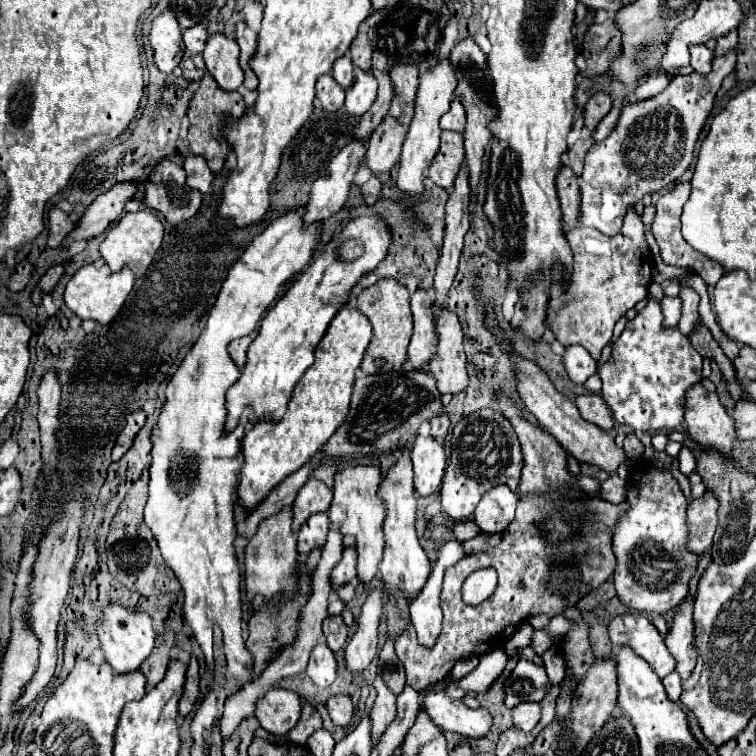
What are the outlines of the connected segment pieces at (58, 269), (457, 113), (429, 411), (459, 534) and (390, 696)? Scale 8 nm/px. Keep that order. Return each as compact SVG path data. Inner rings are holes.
M52 266L52 268L50 268L50 270L48 270L44 276L42 276L42 280L38 282L40 292L42 292L42 294L50 294L50 292L54 290L56 282L60 280L62 272L64 272L64 266Z
M458 98L452 100L450 110L440 118L440 128L442 130L454 130L454 132L464 132L464 124L466 124L466 116L464 116L464 108L460 104Z
M388 372L360 376L354 386L350 412L342 426L334 432L330 442L324 446L324 456L346 456L346 454L386 454L394 452L406 442L410 442L420 422L440 416L442 412L440 392L436 388L436 378L430 372Z
M466 520L466 522L456 522L456 524L454 524L454 528L452 528L452 532L454 532L454 536L456 536L456 540L458 540L458 542L466 542L466 540L474 538L476 534L480 534L480 532L478 532L478 528L474 526L474 522L472 522L472 520Z
M380 674L374 680L374 688L376 688L378 696L376 696L374 708L370 710L370 718L374 722L374 744L376 744L380 734L382 734L382 730L394 720L394 714L396 714L396 694L386 688L384 678Z

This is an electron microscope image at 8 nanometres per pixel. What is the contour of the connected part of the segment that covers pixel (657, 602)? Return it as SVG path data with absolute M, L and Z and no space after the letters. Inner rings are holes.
M642 464L630 478L626 502L630 508L618 520L614 532L614 554L618 564L612 578L616 594L620 602L632 610L662 616L686 600L690 580L696 576L698 568L698 554L688 550L688 500L672 474L656 472Z

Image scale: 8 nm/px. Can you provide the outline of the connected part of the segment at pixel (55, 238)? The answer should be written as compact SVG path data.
M52 208L52 210L50 210L48 222L50 222L48 246L50 246L50 248L58 248L58 246L66 240L66 236L74 230L74 224L70 222L68 214L64 214L64 212L58 210L58 208Z

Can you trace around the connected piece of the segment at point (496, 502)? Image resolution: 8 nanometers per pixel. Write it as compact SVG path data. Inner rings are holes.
M496 486L482 496L482 502L476 506L474 522L482 534L504 532L508 524L514 520L518 498L508 486Z

